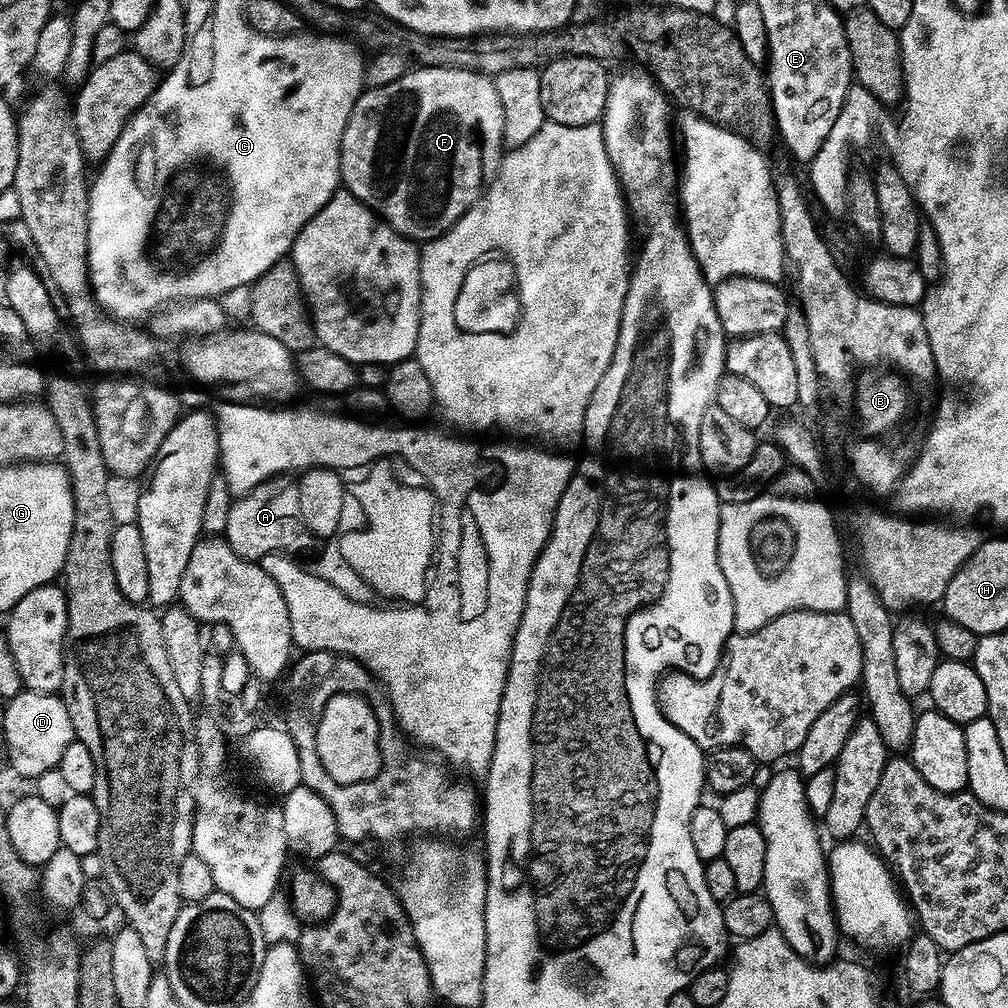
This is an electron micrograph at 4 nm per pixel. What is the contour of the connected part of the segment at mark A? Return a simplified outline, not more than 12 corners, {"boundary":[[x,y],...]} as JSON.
{"boundary":[[295,479],[233,499],[223,539],[247,560],[308,544]]}

